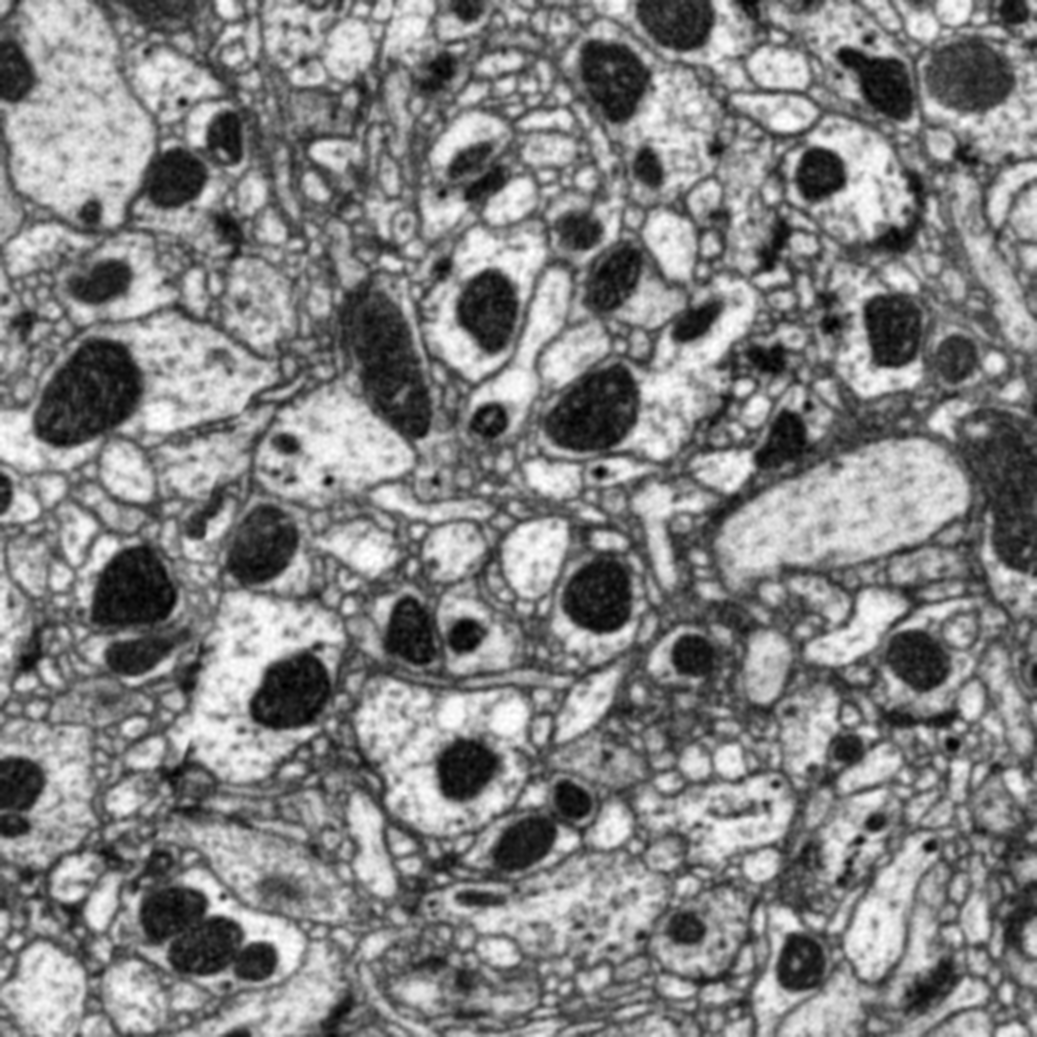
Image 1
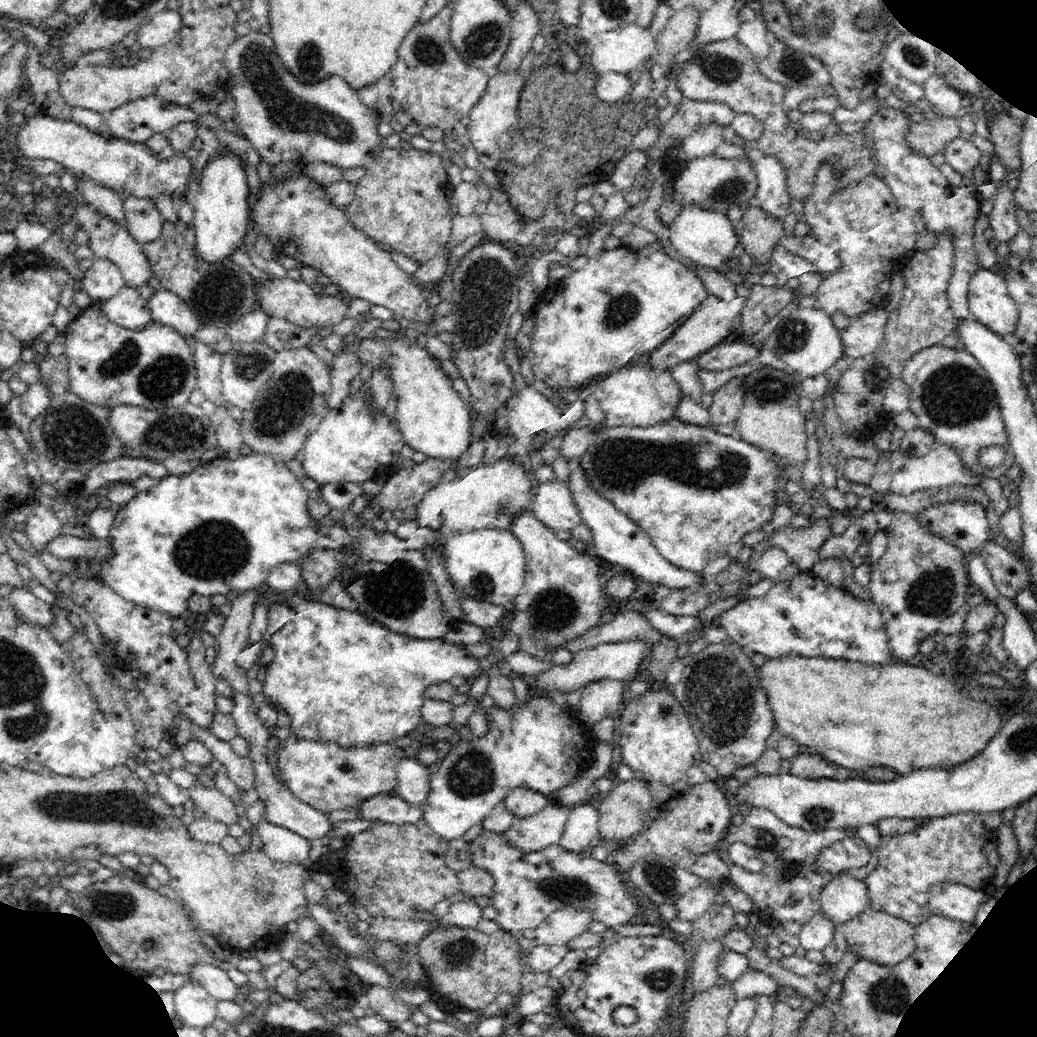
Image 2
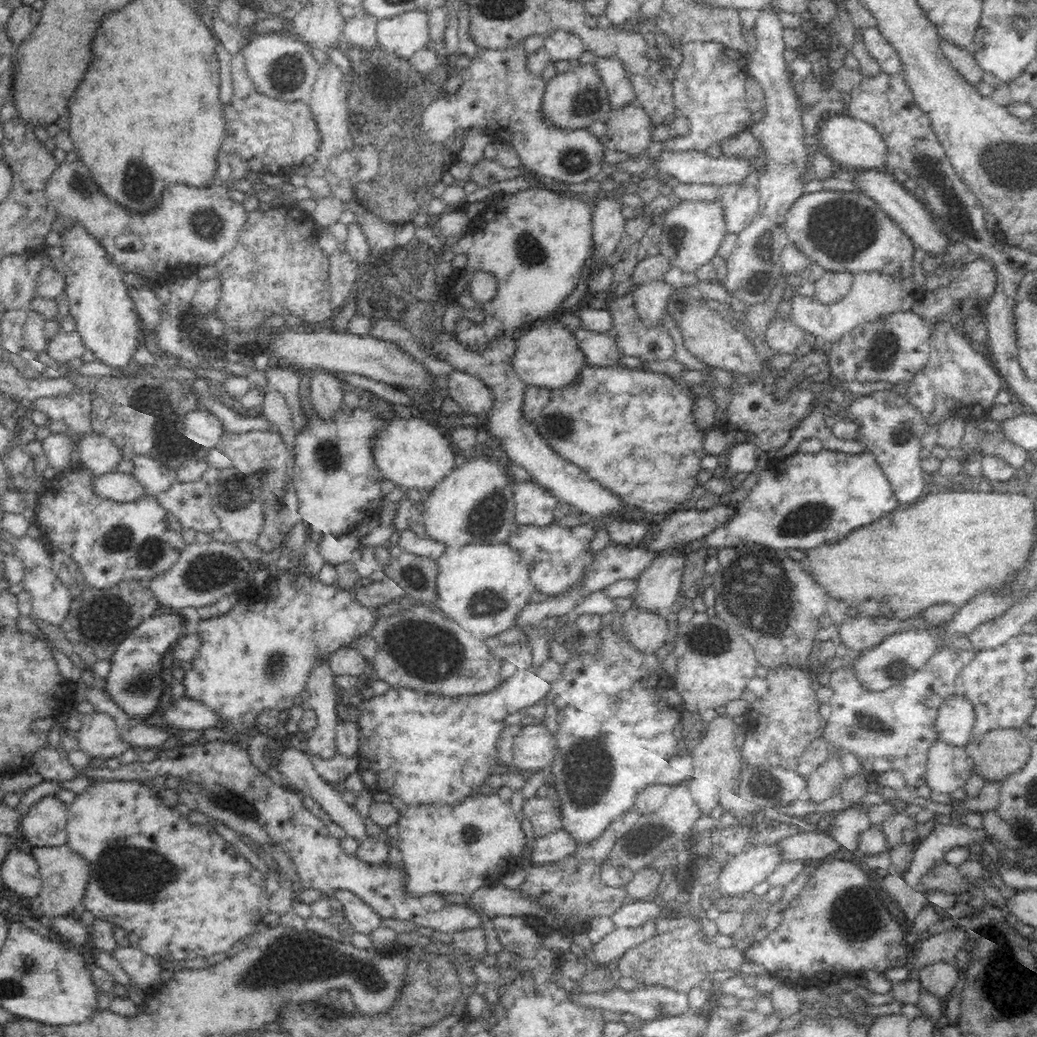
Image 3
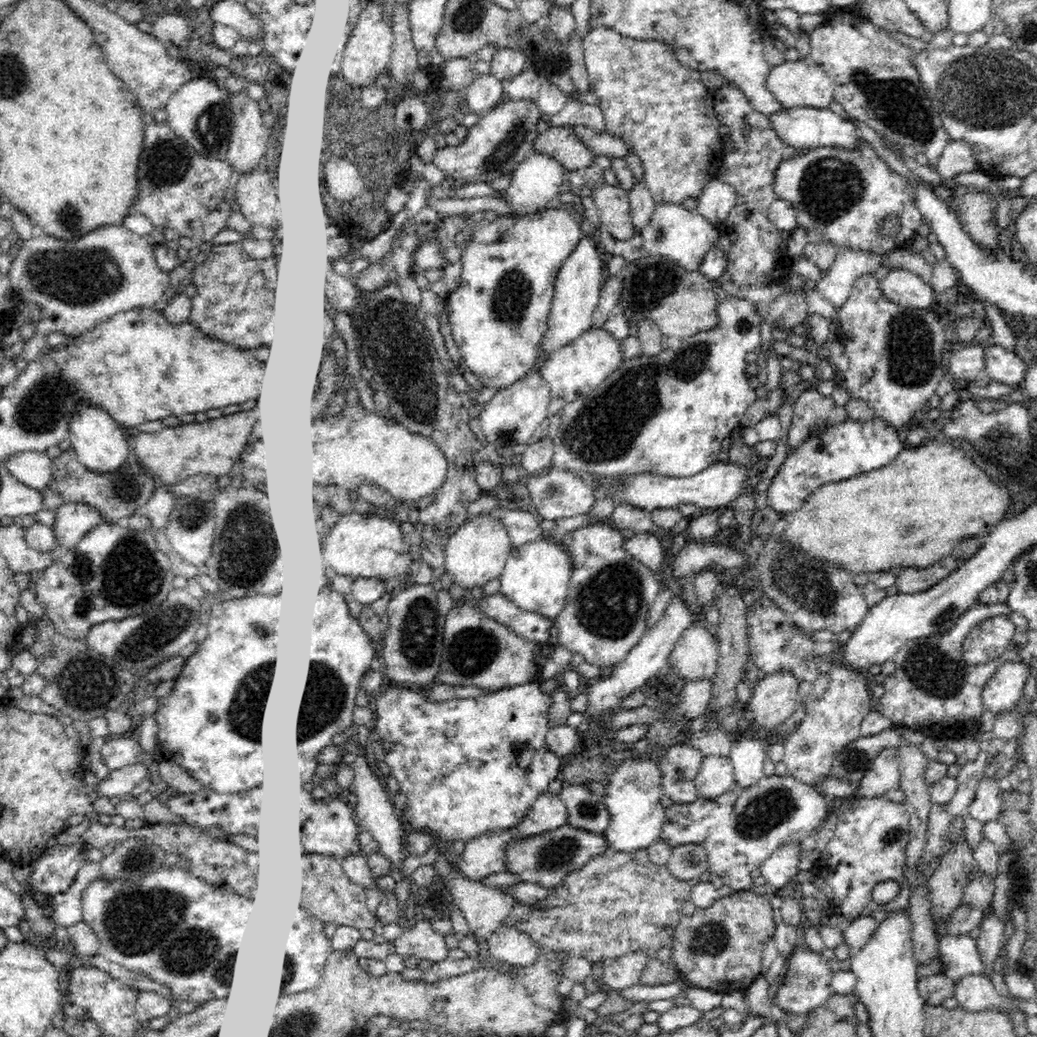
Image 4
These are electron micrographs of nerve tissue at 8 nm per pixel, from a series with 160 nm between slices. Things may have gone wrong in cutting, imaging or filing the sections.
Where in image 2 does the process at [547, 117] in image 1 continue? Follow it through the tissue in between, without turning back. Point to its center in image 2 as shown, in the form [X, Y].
[787, 267]

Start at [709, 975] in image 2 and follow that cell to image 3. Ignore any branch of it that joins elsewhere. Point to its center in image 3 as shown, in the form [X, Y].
[848, 826]

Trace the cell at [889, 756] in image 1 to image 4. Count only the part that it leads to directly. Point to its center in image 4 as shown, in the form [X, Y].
[884, 776]

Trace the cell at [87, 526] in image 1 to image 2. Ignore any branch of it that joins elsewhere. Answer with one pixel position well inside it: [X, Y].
[165, 308]

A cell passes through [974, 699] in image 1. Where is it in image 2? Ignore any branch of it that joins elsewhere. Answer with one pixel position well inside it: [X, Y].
[844, 898]

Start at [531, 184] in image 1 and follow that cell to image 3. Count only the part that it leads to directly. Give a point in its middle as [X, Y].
[497, 94]

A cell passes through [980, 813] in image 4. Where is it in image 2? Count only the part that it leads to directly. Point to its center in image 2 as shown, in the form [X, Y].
[759, 1035]

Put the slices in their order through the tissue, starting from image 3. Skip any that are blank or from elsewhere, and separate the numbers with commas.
3, 2, 4, 1

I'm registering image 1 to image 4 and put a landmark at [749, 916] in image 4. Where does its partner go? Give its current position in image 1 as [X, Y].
[734, 905]

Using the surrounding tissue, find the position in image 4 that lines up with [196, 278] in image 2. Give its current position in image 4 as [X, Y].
[101, 480]

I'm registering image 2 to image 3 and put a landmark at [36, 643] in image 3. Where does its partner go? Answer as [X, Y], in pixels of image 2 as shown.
[8, 429]

